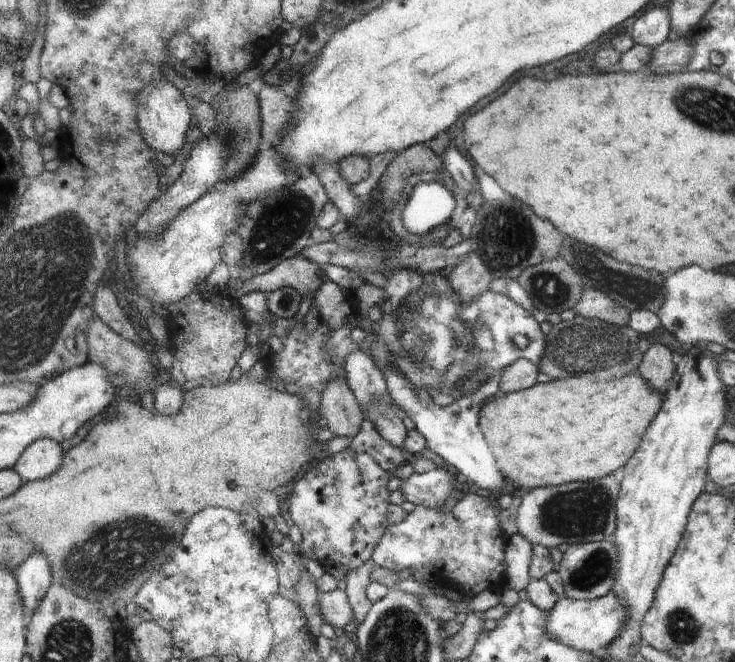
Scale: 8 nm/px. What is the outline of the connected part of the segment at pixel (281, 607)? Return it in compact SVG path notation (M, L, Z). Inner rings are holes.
M274 596L272 600L268 600L268 605L271 623L274 625L278 641L294 636L294 632L307 623L303 612L291 600Z

